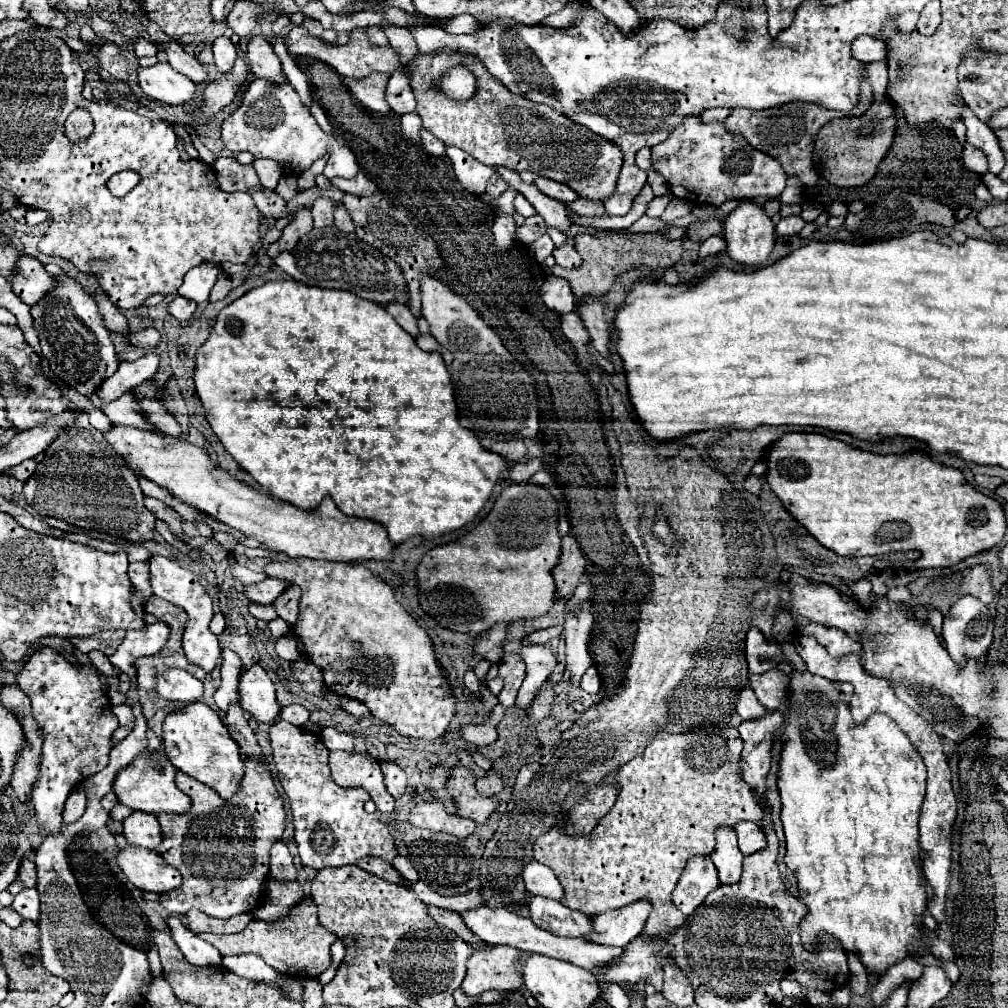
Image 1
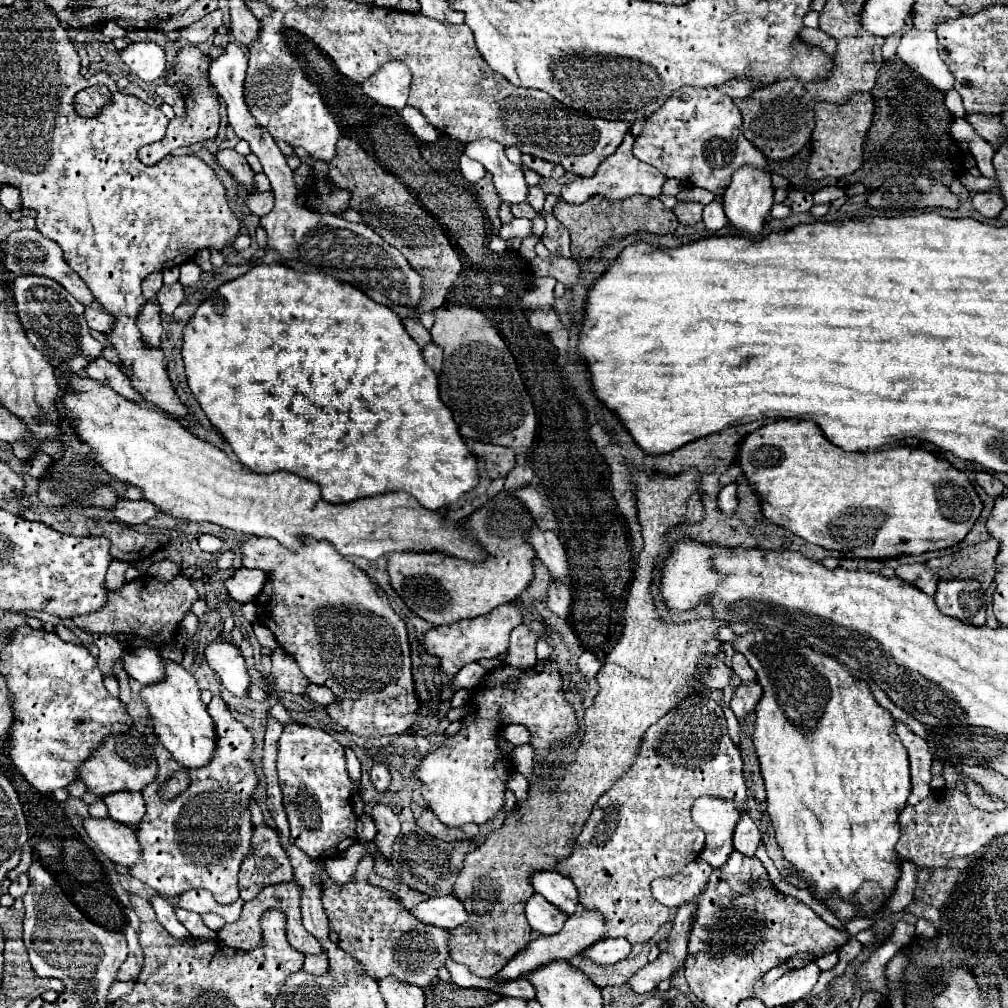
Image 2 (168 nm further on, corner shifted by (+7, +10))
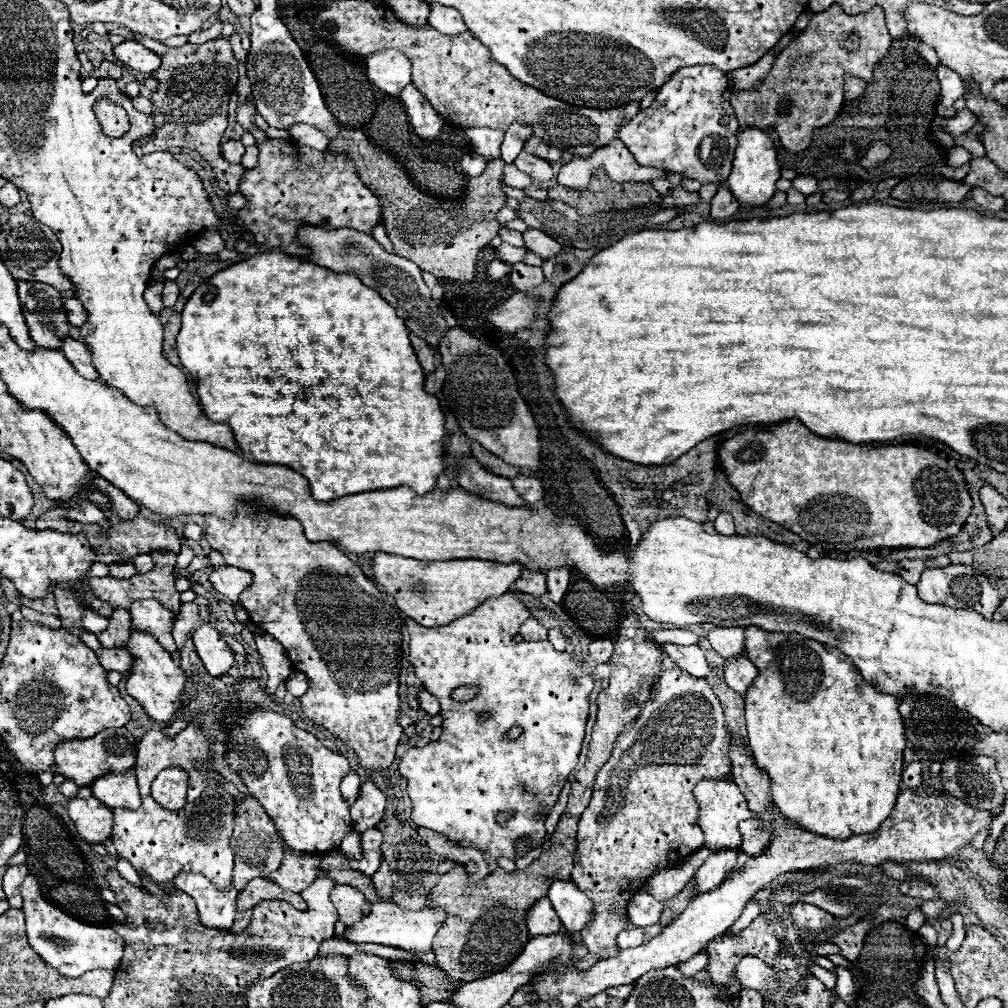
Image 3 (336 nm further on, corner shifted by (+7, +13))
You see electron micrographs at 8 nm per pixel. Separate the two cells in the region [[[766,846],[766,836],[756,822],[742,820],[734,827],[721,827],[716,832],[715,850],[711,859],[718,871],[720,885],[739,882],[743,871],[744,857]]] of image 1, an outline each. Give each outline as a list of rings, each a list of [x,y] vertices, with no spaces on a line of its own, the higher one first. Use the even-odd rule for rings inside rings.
[[[742,820],[733,827],[737,835],[739,850],[743,852],[744,857],[753,854],[766,846],[766,836],[756,822]]]
[[[721,827],[716,832],[715,850],[711,859],[718,871],[720,885],[731,885],[739,882],[743,871],[744,855],[739,850],[737,835],[733,827]]]

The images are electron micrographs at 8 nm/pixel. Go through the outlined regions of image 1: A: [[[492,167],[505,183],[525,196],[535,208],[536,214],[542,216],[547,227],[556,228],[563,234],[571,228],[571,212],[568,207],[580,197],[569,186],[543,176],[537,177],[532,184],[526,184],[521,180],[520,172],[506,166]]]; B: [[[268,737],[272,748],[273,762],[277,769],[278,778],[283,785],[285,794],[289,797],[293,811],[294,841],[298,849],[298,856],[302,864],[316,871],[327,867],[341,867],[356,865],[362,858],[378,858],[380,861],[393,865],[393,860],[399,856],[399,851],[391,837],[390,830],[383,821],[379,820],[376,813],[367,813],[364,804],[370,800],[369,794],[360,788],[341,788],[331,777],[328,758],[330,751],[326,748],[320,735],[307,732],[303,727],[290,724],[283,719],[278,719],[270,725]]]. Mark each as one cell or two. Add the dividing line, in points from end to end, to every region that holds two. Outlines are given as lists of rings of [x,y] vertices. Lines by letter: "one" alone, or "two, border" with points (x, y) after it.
A: two, border (534, 182), (534, 185), (543, 193), (567, 207)
B: one

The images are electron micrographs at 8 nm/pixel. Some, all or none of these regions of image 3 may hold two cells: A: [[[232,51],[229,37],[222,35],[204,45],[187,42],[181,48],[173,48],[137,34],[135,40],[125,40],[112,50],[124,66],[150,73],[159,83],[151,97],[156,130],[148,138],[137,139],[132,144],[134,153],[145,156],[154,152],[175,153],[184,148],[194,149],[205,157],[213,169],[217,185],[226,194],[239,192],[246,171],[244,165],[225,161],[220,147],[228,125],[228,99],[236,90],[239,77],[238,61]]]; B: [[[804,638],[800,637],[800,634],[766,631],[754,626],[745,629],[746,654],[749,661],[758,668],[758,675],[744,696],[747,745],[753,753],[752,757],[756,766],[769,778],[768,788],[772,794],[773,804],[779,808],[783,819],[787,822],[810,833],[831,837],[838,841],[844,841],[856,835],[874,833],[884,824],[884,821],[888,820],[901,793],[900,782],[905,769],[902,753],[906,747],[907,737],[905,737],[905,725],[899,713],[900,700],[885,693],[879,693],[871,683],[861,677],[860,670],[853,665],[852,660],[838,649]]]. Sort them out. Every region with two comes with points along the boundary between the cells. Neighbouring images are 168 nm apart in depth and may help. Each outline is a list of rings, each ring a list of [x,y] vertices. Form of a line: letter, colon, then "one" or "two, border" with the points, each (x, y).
A: two, border (134, 40), (144, 44), (160, 59), (160, 64), (153, 74)
B: one

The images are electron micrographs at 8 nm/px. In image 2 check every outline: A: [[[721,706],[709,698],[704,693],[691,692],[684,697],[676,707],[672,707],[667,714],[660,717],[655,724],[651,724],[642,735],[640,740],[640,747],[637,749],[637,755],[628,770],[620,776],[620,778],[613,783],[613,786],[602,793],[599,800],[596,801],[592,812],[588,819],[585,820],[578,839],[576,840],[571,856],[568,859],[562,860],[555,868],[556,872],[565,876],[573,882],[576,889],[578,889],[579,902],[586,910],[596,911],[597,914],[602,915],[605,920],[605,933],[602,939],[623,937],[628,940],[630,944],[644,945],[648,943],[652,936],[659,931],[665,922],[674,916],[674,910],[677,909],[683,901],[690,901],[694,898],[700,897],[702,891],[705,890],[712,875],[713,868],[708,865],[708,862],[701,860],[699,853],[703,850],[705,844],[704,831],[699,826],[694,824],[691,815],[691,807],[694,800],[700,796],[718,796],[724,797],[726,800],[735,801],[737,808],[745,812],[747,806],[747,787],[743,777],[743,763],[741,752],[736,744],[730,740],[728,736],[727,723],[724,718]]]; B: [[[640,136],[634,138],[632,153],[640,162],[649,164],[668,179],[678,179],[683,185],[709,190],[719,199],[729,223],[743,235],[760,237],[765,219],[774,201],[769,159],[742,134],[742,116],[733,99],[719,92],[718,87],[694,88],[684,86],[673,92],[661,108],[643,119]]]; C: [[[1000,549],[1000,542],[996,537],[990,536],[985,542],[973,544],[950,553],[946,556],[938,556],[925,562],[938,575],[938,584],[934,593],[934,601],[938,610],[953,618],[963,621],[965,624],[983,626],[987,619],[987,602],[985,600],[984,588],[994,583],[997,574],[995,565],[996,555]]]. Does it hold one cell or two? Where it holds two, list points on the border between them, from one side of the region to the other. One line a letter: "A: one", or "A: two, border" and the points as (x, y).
A: two, border (698, 857), (692, 859), (677, 873), (657, 877), (650, 884), (652, 897), (673, 910)
B: two, border (768, 171), (749, 164), (741, 165), (730, 176), (729, 183), (719, 199)
C: two, border (939, 579), (971, 578), (976, 579), (984, 587)

